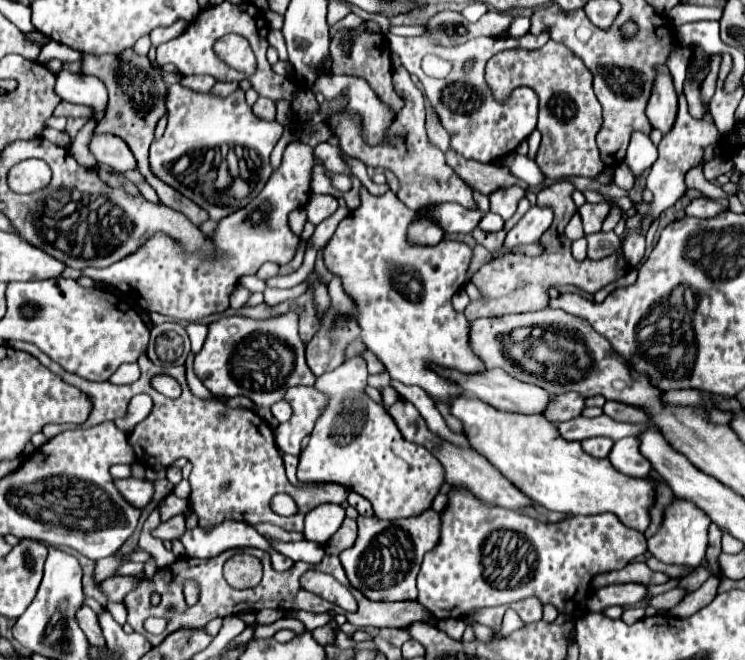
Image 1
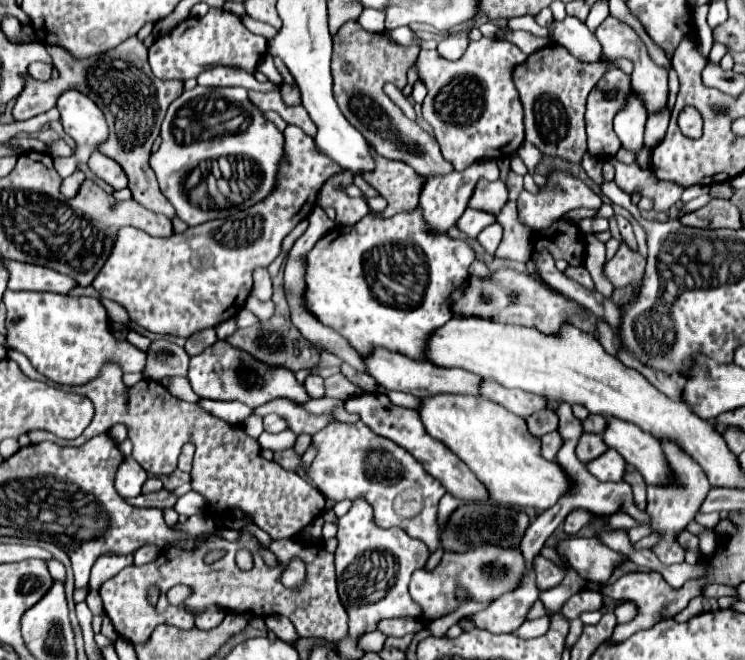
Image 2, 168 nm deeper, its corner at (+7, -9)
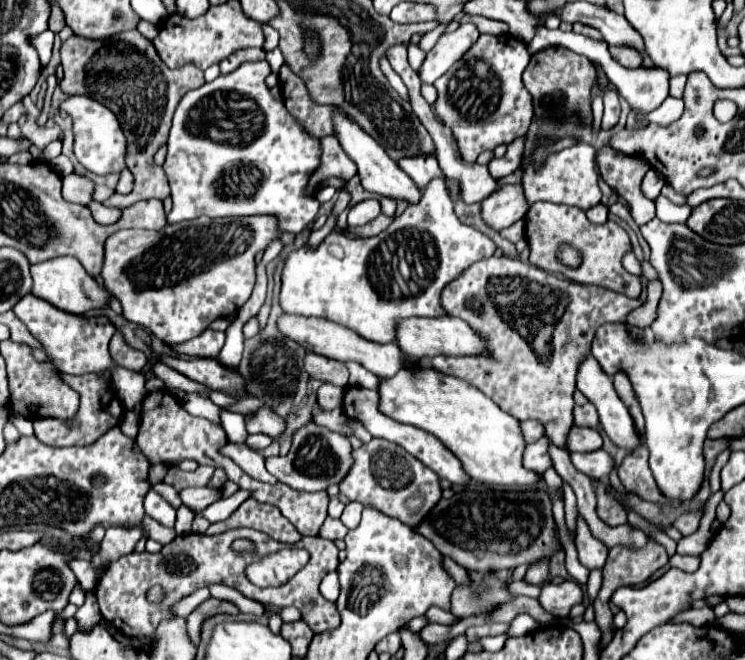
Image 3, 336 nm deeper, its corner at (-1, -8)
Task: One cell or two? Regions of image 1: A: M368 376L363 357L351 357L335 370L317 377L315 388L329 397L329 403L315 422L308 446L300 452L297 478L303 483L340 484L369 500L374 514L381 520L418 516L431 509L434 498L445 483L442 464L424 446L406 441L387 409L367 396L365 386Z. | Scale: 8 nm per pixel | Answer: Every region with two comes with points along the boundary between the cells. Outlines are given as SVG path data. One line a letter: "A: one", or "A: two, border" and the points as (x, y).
A: one

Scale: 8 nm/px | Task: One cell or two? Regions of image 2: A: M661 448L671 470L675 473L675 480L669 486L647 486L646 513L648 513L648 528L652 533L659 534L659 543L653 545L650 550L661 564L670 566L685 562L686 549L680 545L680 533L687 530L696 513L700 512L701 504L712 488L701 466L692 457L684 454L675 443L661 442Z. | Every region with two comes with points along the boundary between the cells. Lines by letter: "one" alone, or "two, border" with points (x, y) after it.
A: one

